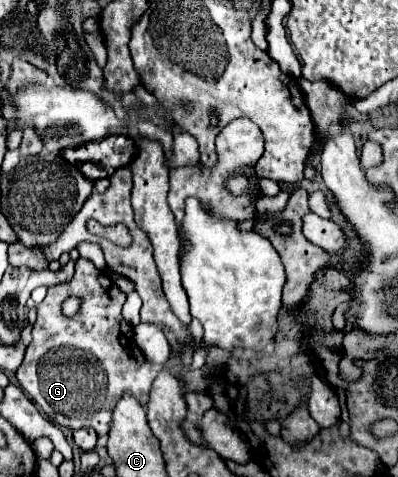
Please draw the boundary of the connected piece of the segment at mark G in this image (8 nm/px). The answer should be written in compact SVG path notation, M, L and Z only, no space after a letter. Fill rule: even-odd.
M79 259L75 265L75 275L69 283L49 287L45 301L37 307L37 321L33 325L33 341L27 347L25 361L17 369L17 381L25 393L45 411L49 419L67 429L93 427L99 437L109 433L111 413L125 391L129 391L141 405L147 405L149 389L161 365L155 365L143 357L133 341L133 327L123 319L121 305L125 303L125 293L115 285L113 279L105 277L89 259ZM69 297L79 297L81 305L73 317L61 313L61 303Z

